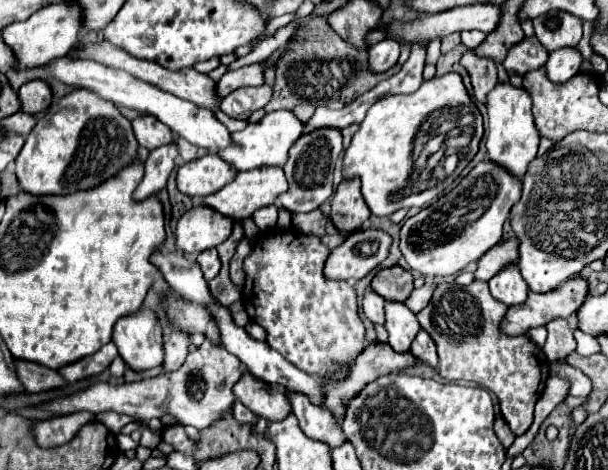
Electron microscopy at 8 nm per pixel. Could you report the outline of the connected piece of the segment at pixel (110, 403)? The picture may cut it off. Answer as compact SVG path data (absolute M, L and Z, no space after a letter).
M205 340L199 348L189 352L189 356L185 358L179 370L163 372L155 378L129 382L129 384L95 382L81 392L37 404L35 408L47 410L55 416L67 416L79 410L87 410L91 414L113 410L117 414L127 414L135 420L145 420L145 422L157 418L157 414L173 414L173 418L177 418L177 422L181 424L207 428L225 410L231 410L235 402L231 388L239 378L241 378L241 362L237 362L237 358L233 358L233 354L229 354L223 346L213 346L213 342Z

